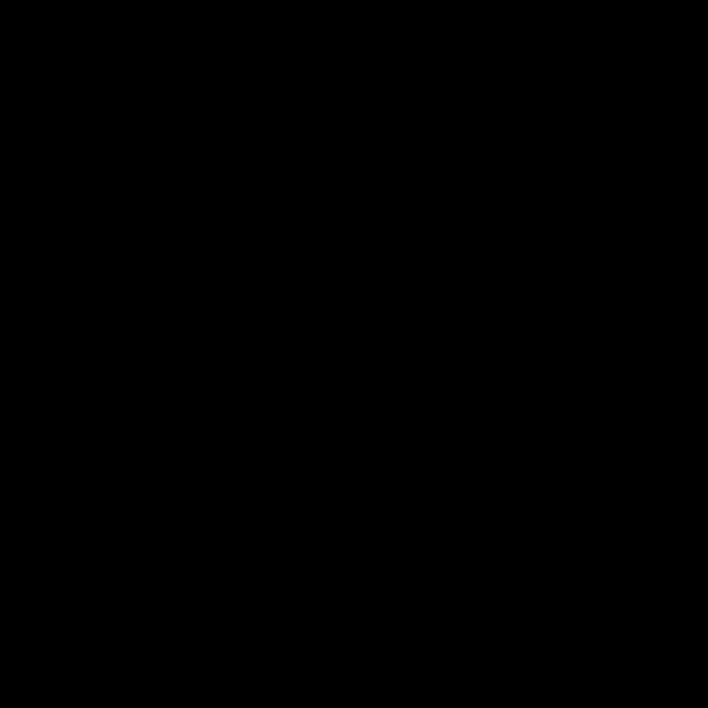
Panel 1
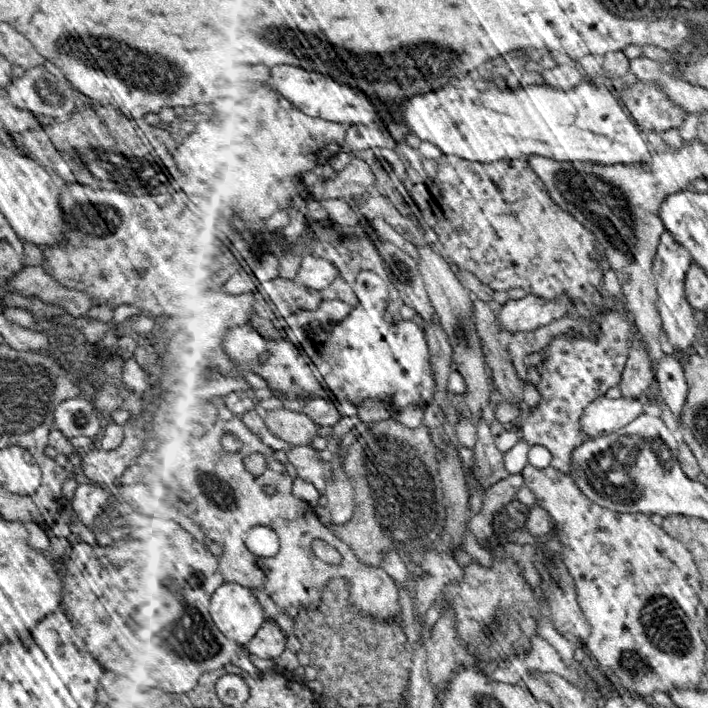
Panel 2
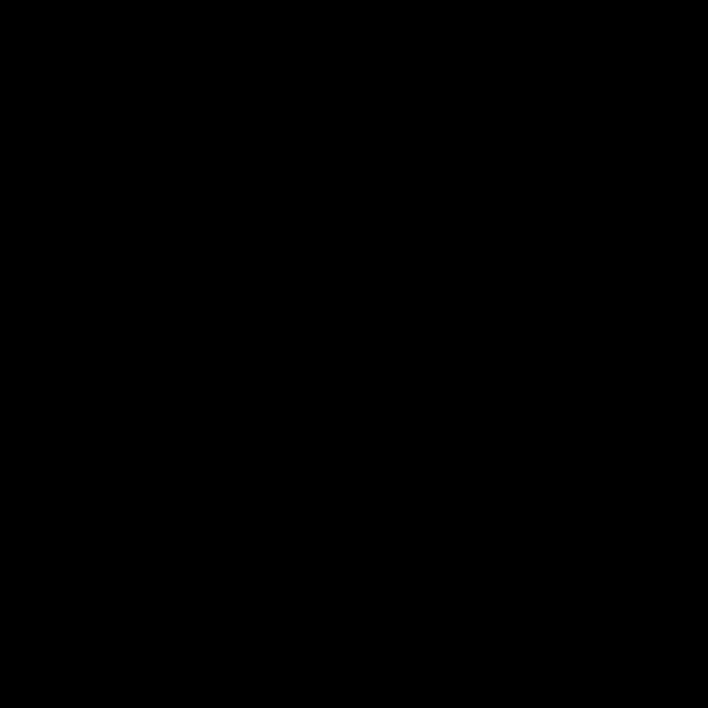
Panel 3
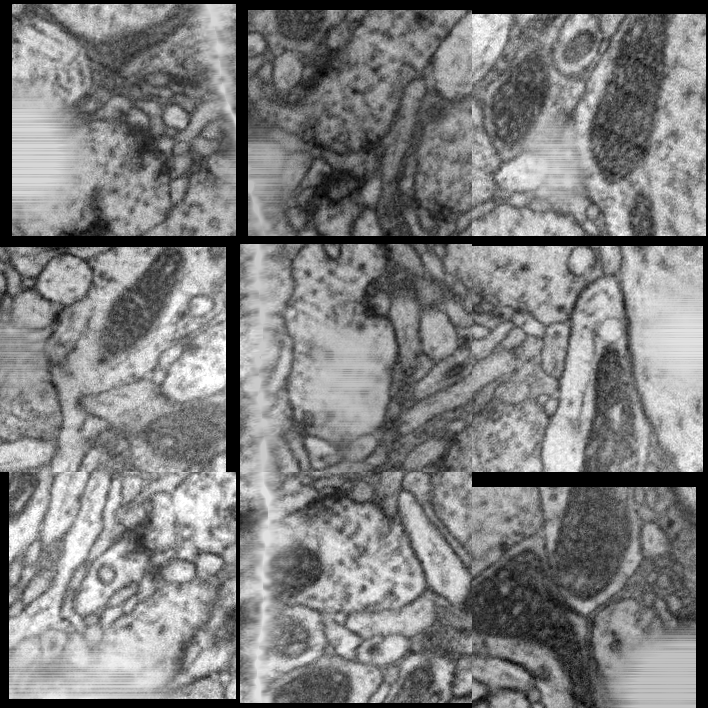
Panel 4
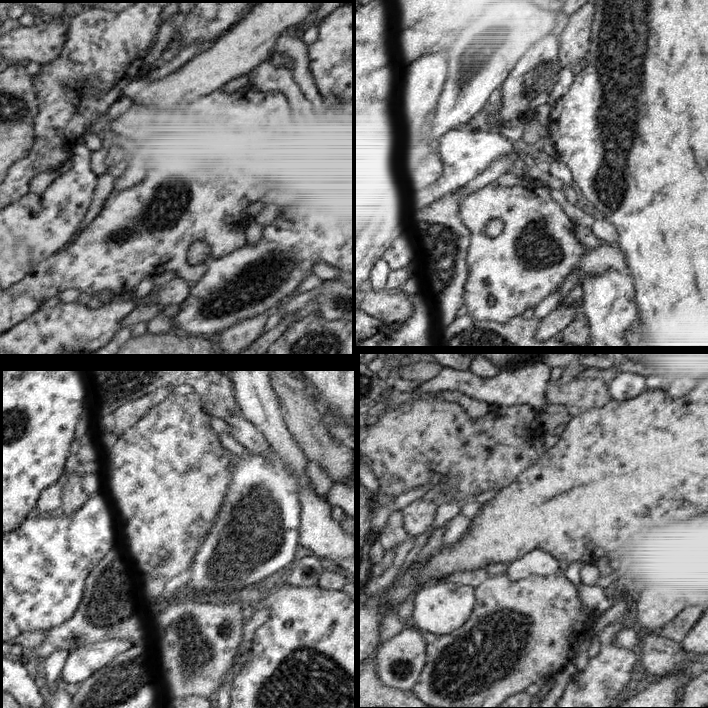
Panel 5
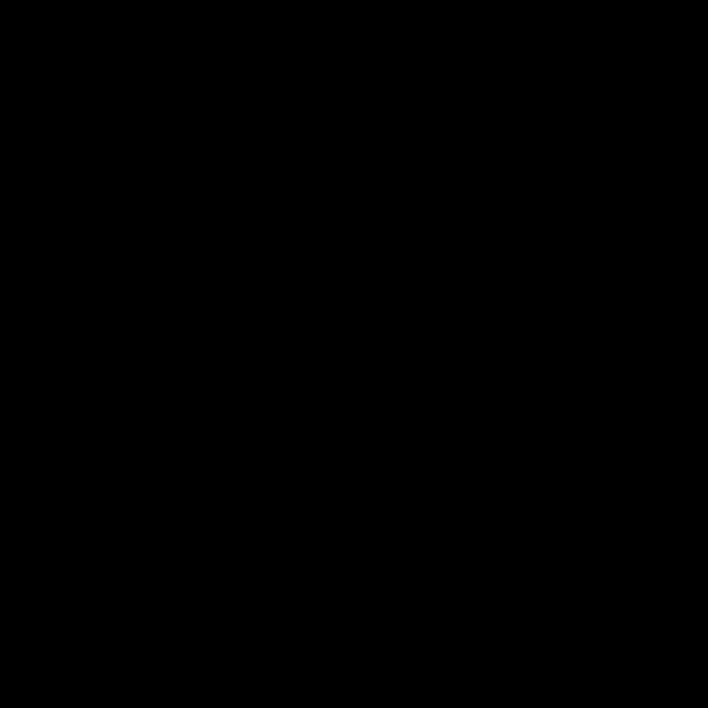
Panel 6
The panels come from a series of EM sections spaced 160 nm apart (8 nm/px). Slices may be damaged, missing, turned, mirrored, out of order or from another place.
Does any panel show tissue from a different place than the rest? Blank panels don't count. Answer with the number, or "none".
none

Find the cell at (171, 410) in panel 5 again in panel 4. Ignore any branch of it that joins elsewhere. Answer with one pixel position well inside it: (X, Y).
(479, 494)

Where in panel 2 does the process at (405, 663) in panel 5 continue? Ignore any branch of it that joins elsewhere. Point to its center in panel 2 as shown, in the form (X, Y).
(268, 644)

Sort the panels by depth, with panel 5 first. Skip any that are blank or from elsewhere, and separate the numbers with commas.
5, 4, 2

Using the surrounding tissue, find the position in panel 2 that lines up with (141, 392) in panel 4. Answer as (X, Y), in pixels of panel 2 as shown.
(354, 547)

